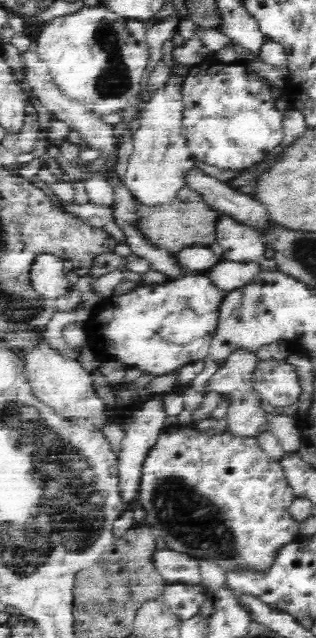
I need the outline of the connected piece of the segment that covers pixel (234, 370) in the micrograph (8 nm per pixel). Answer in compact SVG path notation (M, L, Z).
M237 347L229 353L229 357L223 362L223 365L217 370L207 383L207 391L215 391L224 395L229 395L230 404L225 420L225 432L241 437L256 437L259 434L261 426L267 425L265 418L266 411L260 406L262 402L259 393L251 387L251 373L255 369L258 357L253 351Z

